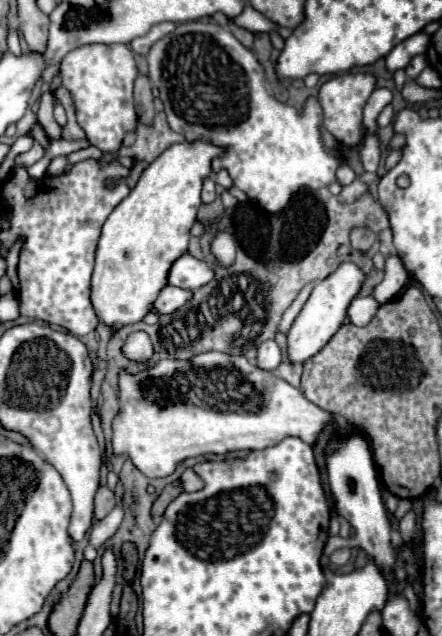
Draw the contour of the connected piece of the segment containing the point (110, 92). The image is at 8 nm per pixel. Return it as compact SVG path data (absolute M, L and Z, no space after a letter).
M84 45L70 51L60 63L62 87L72 95L78 125L86 131L90 145L104 153L116 153L124 135L136 131L138 119L134 111L132 87L138 75L132 51L126 45Z

